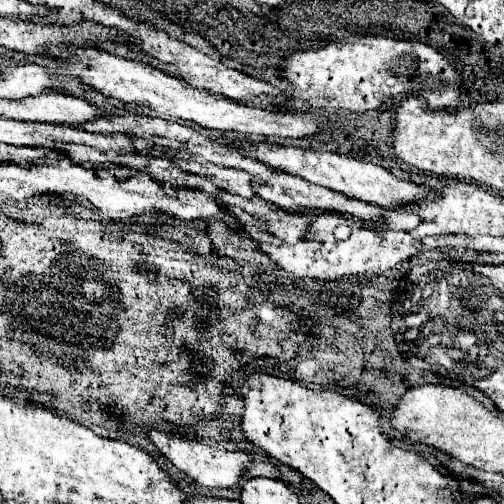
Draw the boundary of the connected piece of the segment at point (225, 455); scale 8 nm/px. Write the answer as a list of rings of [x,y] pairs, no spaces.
[[[150,431],[150,439],[160,449],[160,453],[166,455],[182,473],[186,473],[198,485],[204,485],[204,487],[218,487],[218,489],[234,487],[234,485],[240,483],[240,479],[244,477],[244,473],[252,465],[252,459],[246,453],[220,451],[220,449],[214,449],[214,447],[206,445],[206,443],[198,443],[198,441],[190,441],[190,439],[168,437],[168,435],[160,433],[160,431]]]

